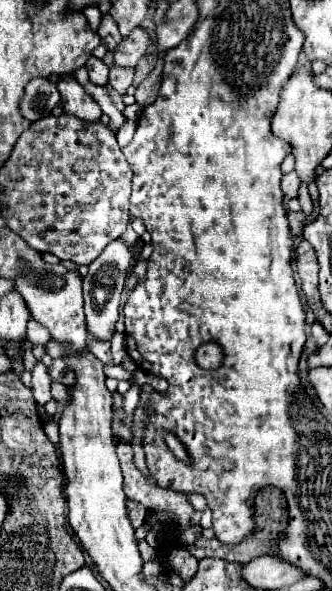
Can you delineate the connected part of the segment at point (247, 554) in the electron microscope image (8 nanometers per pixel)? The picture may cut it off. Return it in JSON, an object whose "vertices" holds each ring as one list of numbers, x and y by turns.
{"vertices":[[265,486,257,496,255,496,255,504,253,504,253,520,255,520,255,530,243,538,241,544,233,544,233,546,225,546,223,542,217,542,215,538,213,540,207,540,207,538,197,538,191,546,189,546,189,552,193,552,193,556,197,560,201,558,221,558,221,560,229,560,229,562,249,562,253,558,259,558,259,556,273,556,277,554,277,546,279,542,285,538,285,528,287,528,287,506,285,506,285,494,275,488,275,486]]}

